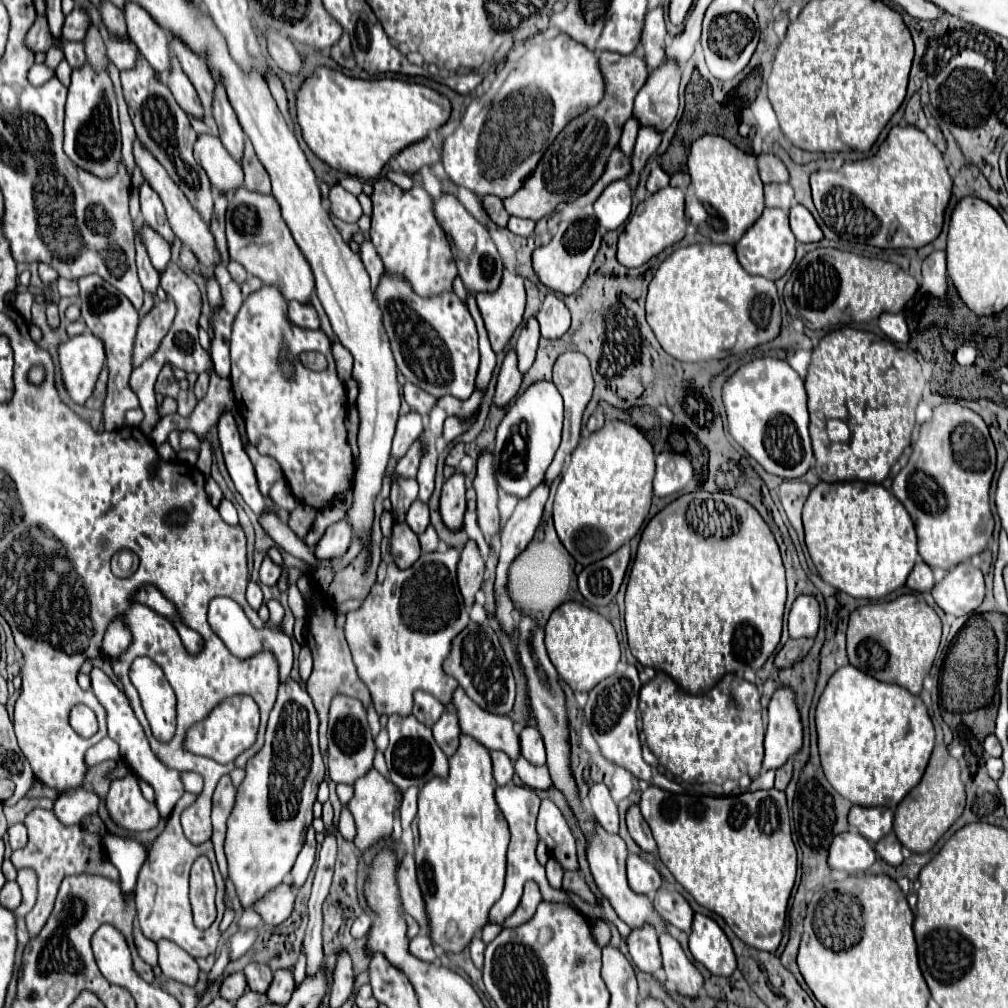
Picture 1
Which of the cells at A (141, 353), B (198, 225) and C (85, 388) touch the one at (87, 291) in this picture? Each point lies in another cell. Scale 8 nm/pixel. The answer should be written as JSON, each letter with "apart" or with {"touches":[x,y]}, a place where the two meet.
{"A":{"touches":[134,342]},"B":"apart","C":{"touches":[101,342]}}

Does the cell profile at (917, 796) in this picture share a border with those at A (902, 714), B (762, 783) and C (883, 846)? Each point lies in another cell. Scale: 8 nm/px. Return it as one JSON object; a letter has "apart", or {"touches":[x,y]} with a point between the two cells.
{"A":{"touches":[912,788]},"B":"apart","C":{"touches":[898,838]}}

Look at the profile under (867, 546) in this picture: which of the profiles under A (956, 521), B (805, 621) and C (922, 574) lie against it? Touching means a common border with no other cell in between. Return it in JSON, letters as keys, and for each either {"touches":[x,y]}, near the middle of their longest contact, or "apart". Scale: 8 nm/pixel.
{"A":{"touches":[910,519]},"B":"apart","C":{"touches":[910,571]}}

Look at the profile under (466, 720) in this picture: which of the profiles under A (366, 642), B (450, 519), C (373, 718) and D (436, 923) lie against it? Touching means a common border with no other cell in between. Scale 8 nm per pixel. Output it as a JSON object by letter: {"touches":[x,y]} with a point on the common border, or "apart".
{"A":{"touches":[452,693]},"B":"apart","C":"apart","D":{"touches":[476,740]}}

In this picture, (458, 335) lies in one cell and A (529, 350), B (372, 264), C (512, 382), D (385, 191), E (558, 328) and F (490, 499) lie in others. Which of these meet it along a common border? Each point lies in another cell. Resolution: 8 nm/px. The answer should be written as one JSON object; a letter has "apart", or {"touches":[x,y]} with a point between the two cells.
{"A":"apart","B":{"touches":[379,281]},"C":"apart","D":{"touches":[412,288]},"E":"apart","F":"apart"}

